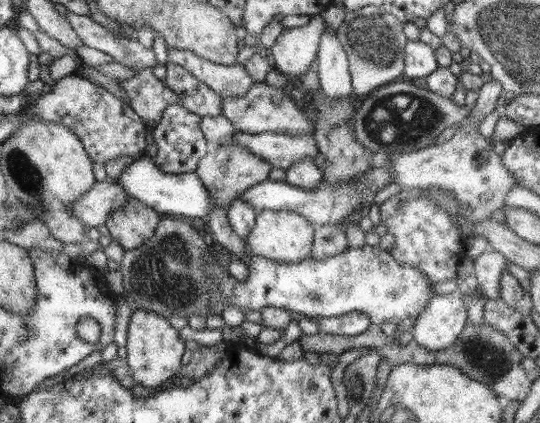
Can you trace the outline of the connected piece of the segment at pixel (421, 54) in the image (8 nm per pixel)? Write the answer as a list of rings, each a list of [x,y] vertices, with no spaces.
[[[408,41],[404,46],[403,79],[410,81],[414,78],[426,78],[439,64],[435,50],[421,41]]]

